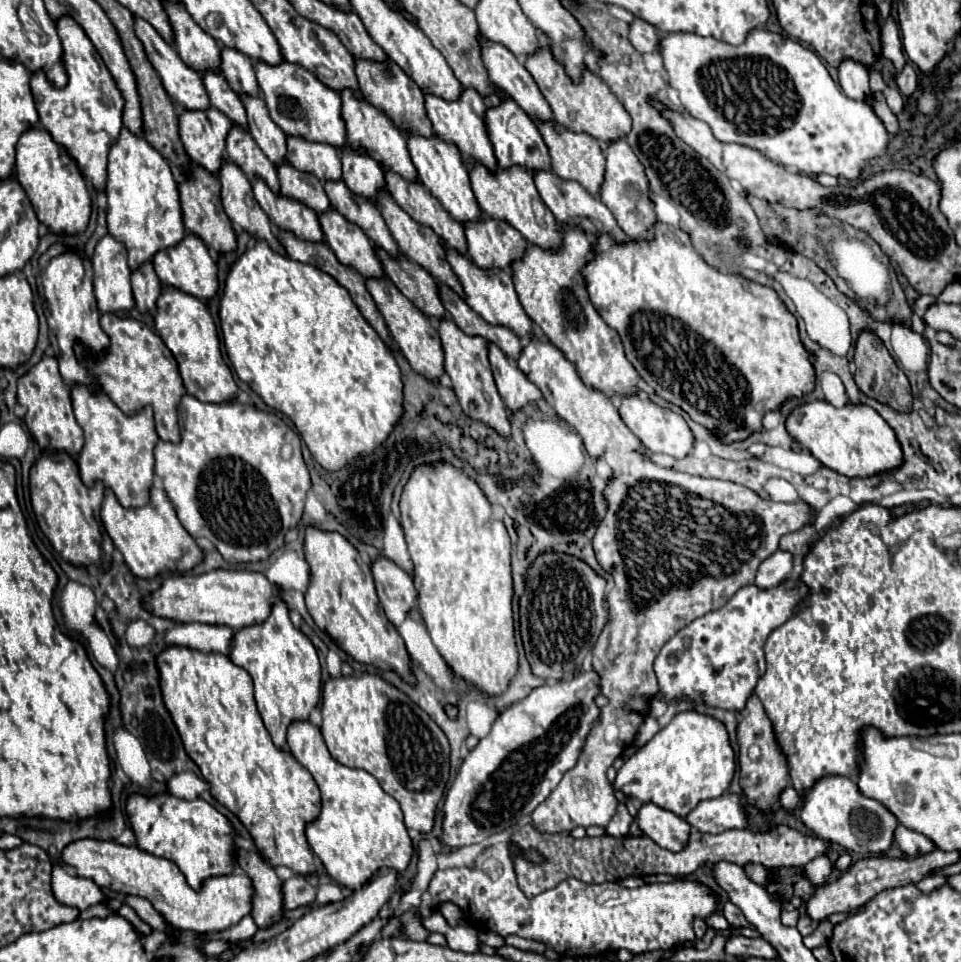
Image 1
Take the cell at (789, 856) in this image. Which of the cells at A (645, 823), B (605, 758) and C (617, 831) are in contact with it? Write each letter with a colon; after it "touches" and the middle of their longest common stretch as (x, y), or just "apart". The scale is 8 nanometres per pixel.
A: touches (664, 847)
B: touches (547, 833)
C: touches (616, 837)

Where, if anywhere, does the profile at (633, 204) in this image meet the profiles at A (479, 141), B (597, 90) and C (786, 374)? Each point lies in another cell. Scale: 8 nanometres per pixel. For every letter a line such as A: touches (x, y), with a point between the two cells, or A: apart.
A: apart
B: touches (614, 141)
C: touches (648, 239)

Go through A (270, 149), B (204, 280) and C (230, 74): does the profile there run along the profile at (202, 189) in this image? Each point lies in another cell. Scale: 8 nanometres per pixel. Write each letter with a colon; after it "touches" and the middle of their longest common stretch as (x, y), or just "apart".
A: apart
B: touches (199, 239)
C: apart

